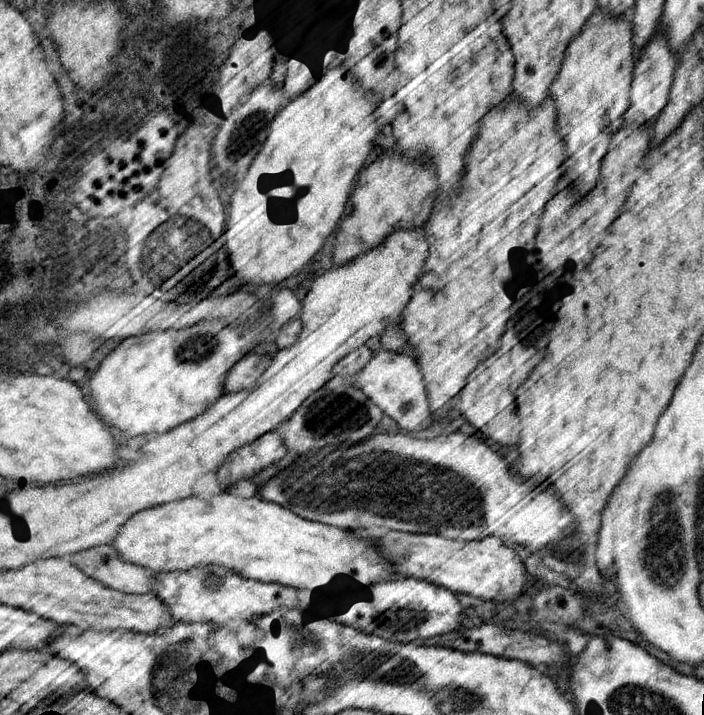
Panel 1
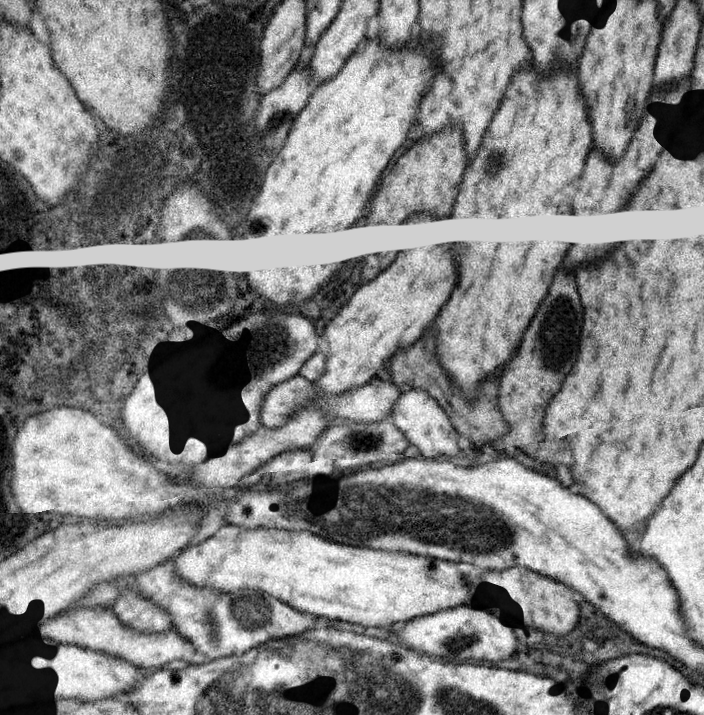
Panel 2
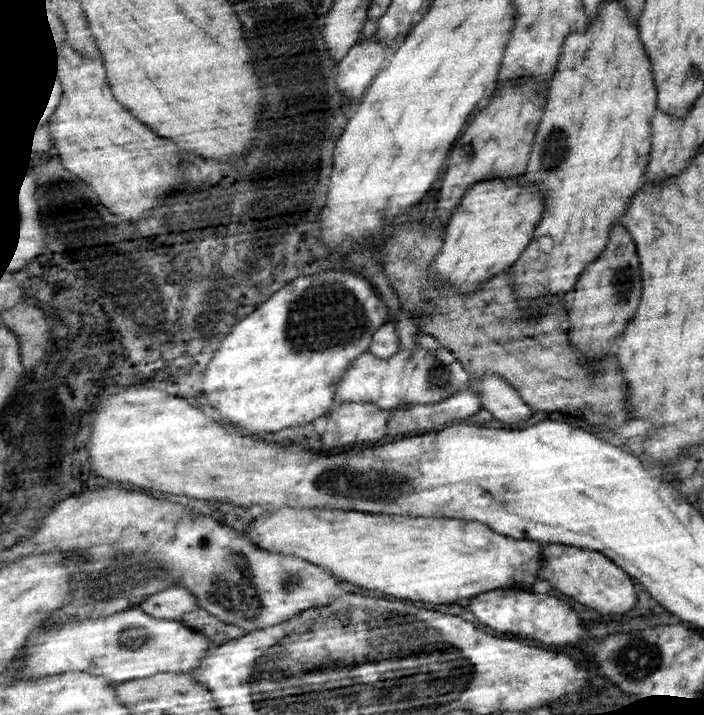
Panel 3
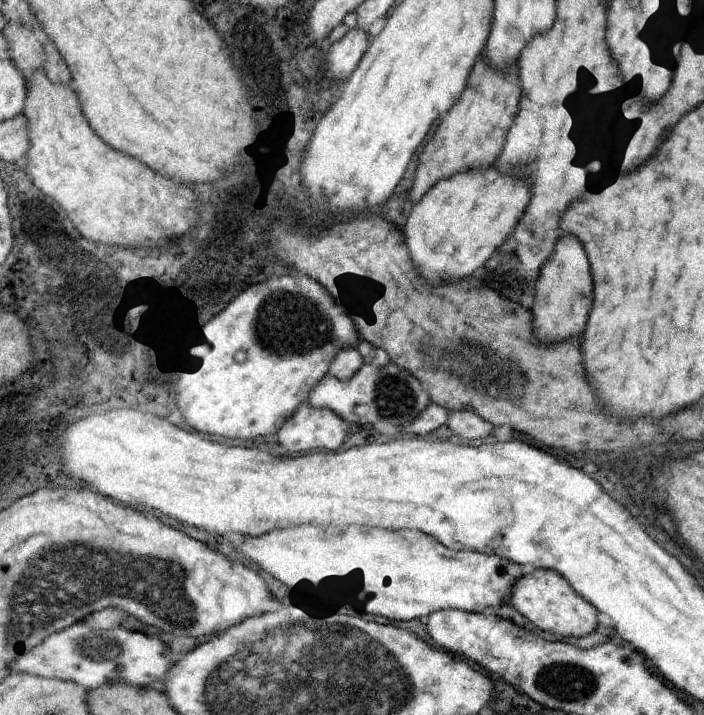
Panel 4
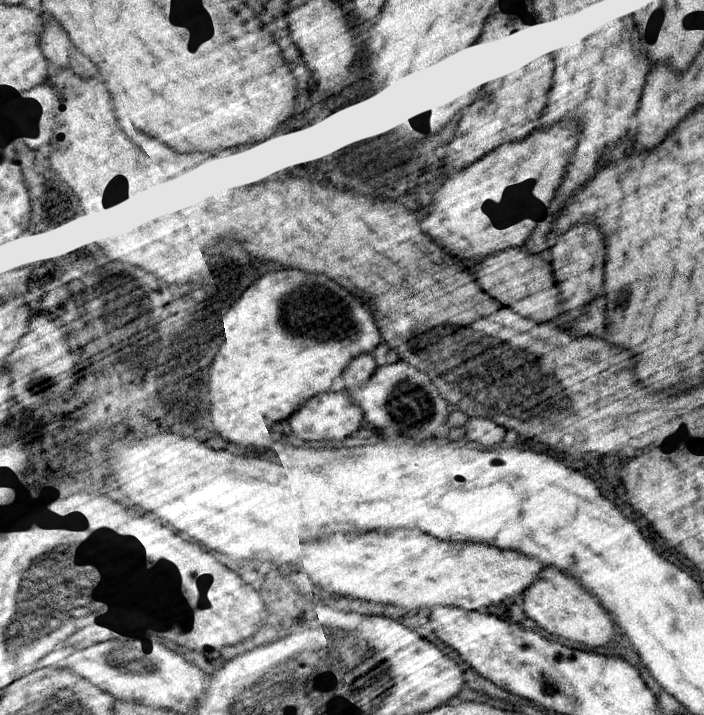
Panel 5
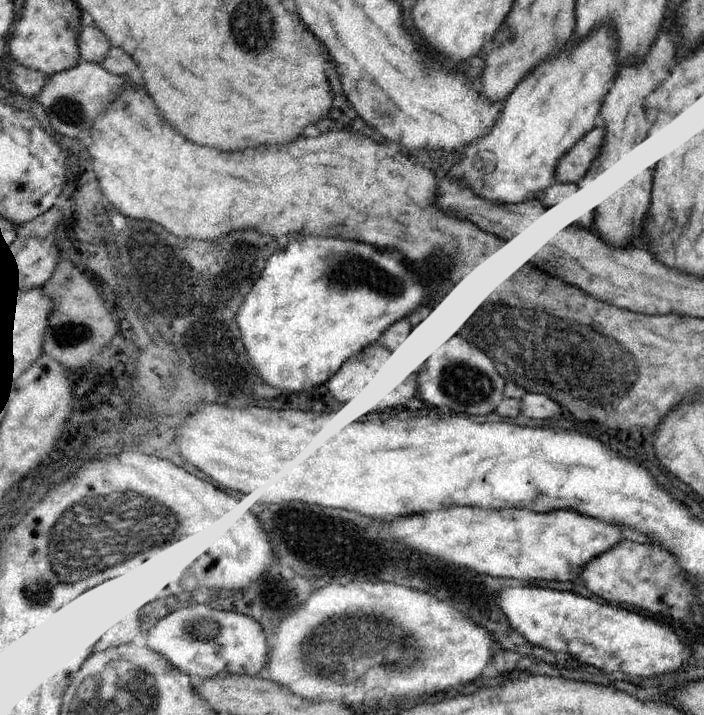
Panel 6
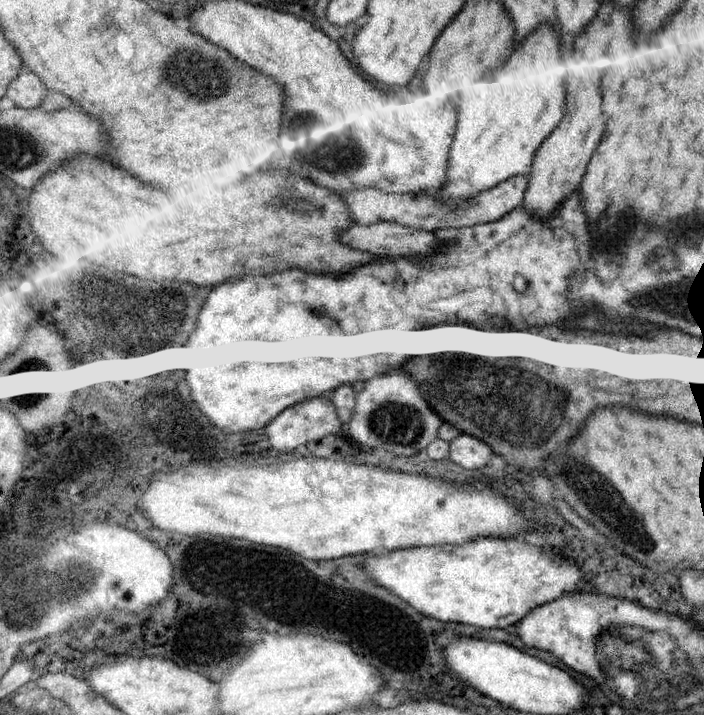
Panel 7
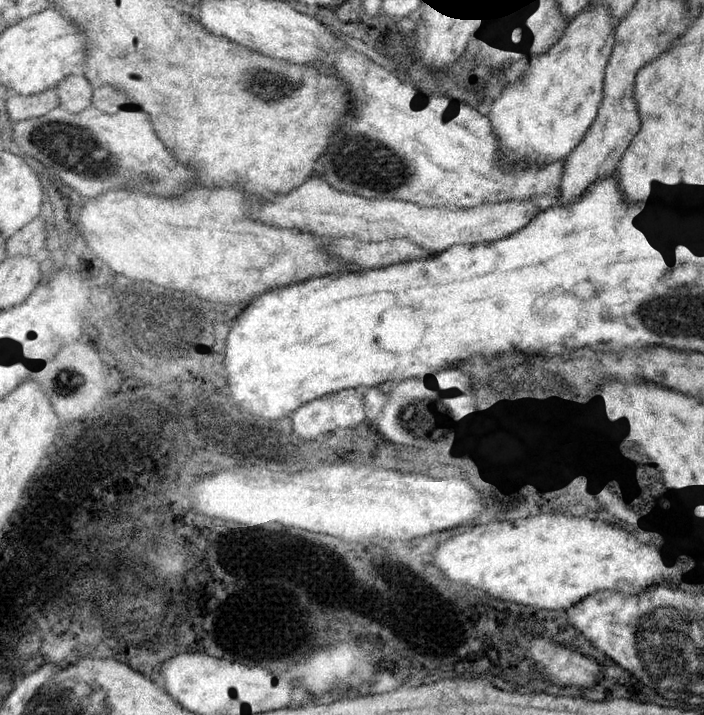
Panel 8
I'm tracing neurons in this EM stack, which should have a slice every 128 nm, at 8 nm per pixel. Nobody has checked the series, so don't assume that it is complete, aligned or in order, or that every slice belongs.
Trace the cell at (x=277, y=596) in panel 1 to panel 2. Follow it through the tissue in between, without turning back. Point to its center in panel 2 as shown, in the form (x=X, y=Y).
(x=220, y=624)

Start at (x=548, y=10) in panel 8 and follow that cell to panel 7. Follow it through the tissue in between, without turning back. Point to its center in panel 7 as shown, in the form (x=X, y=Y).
(x=480, y=39)

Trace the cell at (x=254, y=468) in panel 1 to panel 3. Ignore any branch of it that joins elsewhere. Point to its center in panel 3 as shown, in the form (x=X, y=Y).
(x=350, y=424)

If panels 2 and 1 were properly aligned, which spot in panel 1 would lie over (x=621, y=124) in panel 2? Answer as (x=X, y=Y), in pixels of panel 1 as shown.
(x=607, y=117)

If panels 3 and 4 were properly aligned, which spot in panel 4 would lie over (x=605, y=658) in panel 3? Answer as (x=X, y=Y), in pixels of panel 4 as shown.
(x=549, y=677)

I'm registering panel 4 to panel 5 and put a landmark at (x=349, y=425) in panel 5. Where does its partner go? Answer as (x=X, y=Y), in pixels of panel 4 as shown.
(x=345, y=429)

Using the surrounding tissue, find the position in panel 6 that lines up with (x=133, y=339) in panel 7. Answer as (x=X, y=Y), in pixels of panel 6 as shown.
(x=198, y=304)

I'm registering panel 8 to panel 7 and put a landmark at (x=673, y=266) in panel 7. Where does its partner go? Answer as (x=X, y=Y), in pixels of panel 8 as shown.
(x=696, y=280)

